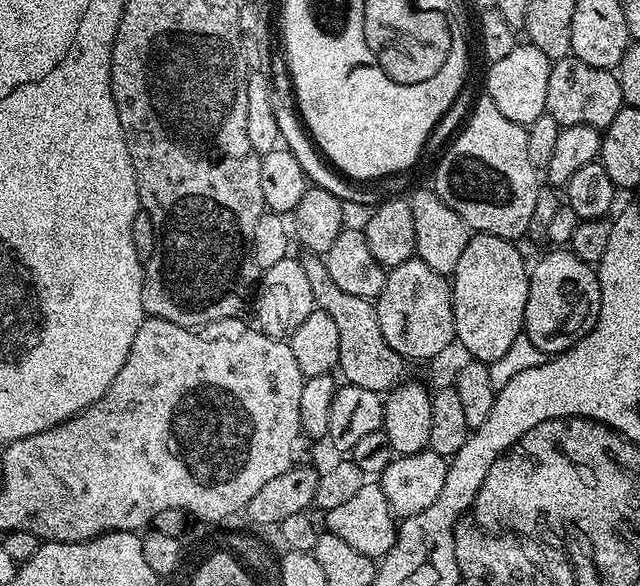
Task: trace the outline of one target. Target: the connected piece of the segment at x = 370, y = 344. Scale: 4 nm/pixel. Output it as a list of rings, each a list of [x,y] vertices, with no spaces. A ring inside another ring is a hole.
[[[307,252],[302,255],[301,261],[316,307],[327,312],[336,323],[337,333],[340,335],[337,368],[345,376],[344,381],[350,386],[368,388],[378,394],[394,389],[406,377],[407,362],[399,353],[394,353],[381,336],[381,326],[372,299],[352,296],[350,292],[342,290],[329,276],[329,268],[325,268],[320,255]]]

